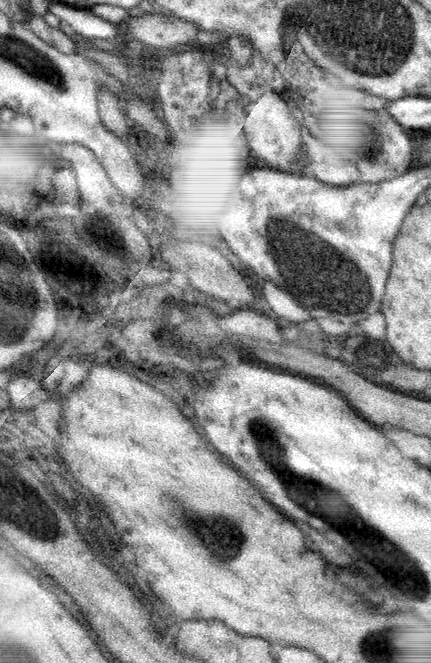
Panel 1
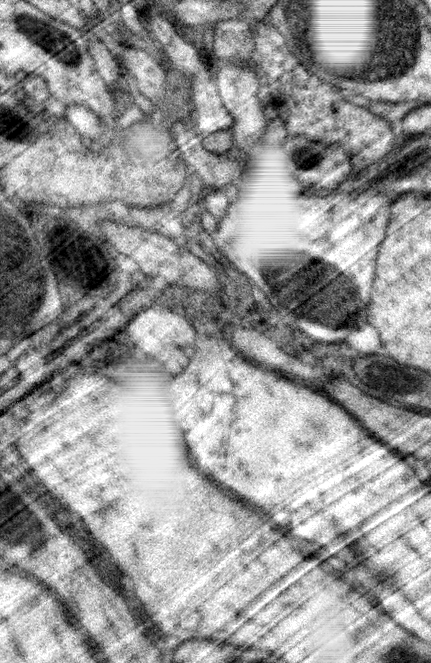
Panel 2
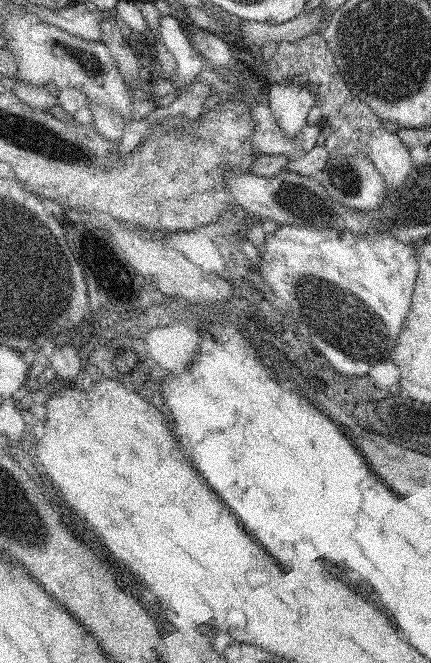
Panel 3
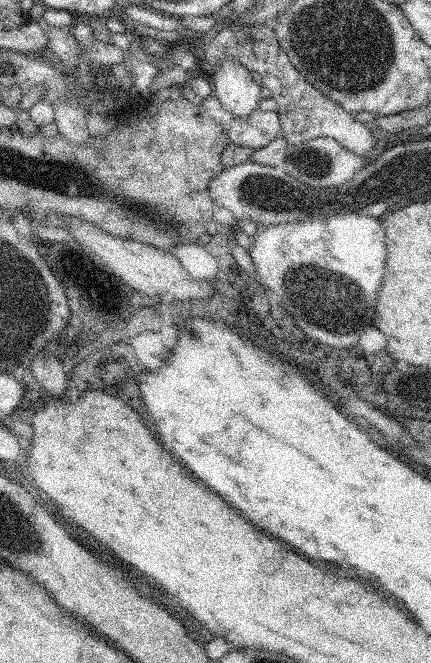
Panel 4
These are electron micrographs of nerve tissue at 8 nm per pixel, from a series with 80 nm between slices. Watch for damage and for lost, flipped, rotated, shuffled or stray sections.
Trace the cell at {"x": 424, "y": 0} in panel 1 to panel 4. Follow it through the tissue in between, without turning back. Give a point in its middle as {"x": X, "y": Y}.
{"x": 428, "y": 23}

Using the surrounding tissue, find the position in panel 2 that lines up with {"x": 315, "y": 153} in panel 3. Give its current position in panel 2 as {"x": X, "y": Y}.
{"x": 270, "y": 129}

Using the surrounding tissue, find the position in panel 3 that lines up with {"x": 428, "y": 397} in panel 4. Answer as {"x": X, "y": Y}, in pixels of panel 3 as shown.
{"x": 429, "y": 432}

